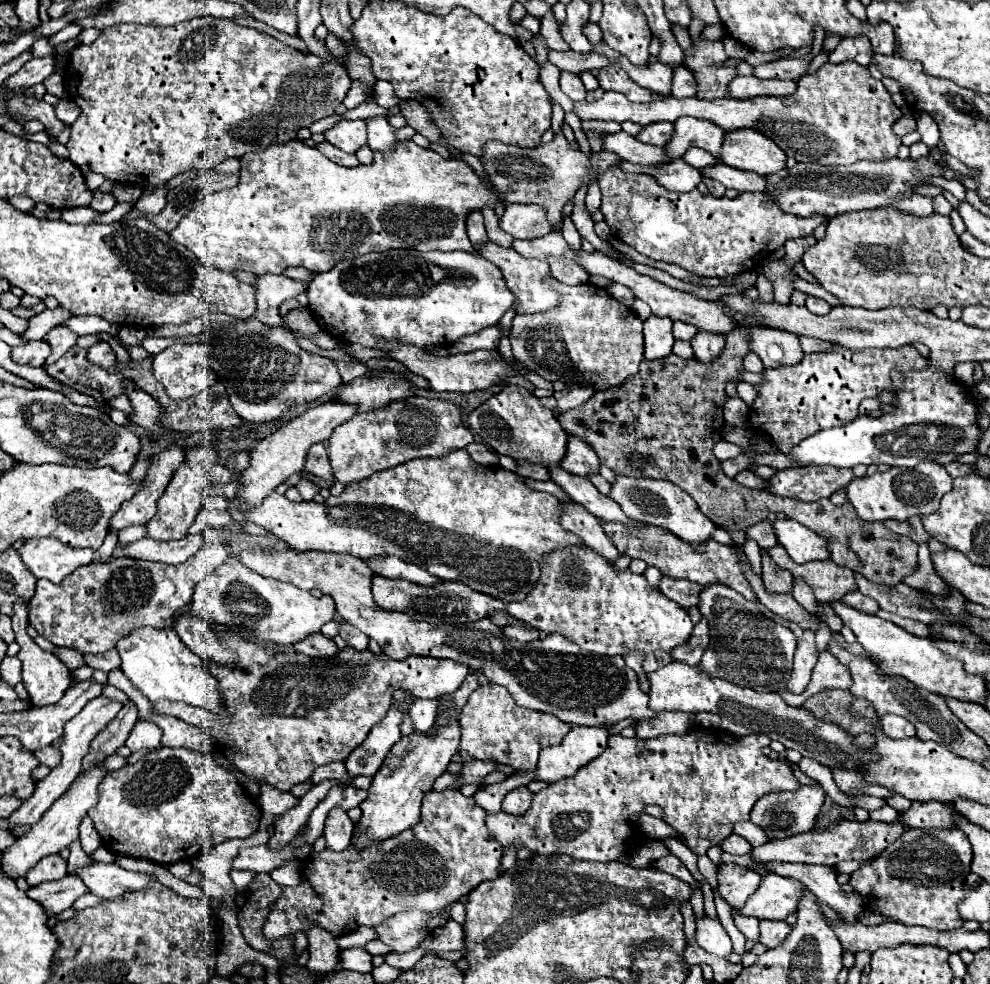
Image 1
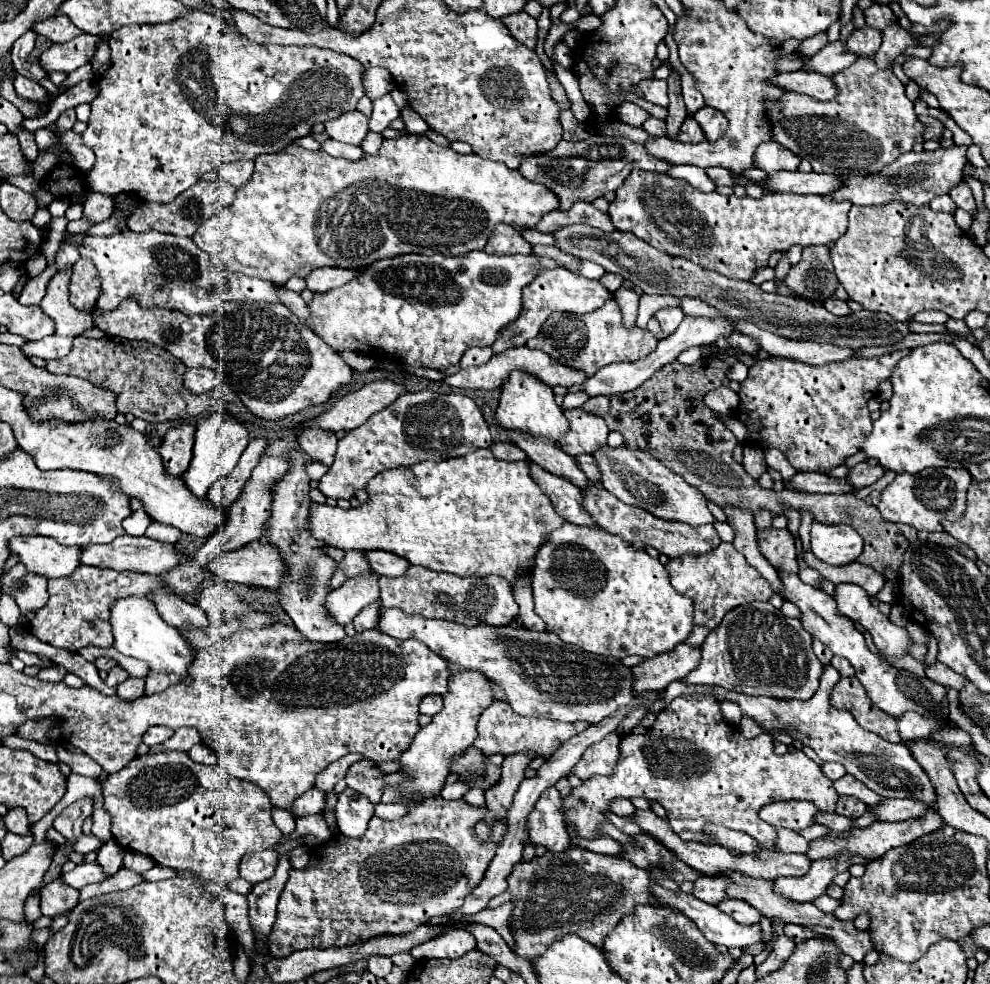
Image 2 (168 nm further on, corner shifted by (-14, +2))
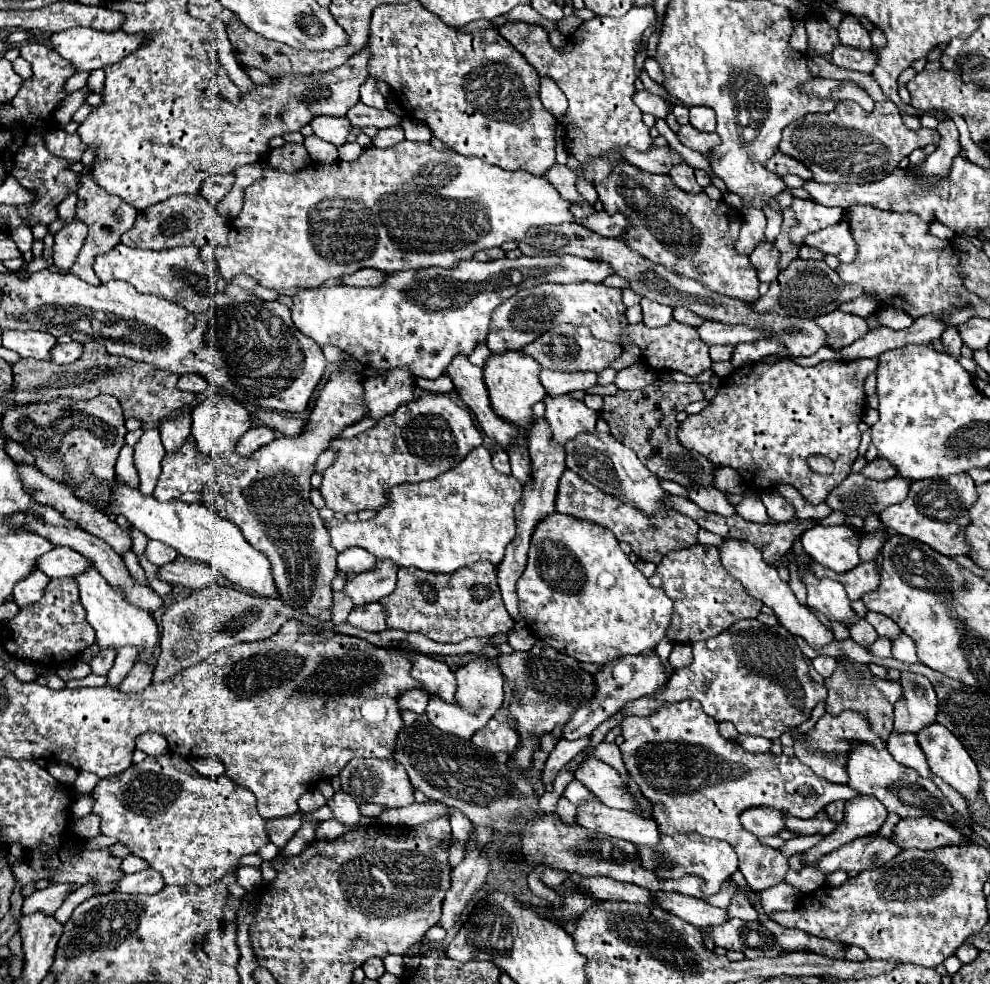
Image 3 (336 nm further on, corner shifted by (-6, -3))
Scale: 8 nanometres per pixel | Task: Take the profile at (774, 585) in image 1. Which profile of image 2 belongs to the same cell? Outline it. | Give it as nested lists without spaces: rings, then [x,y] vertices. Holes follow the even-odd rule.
[[[770,528],[766,532],[760,532],[758,544],[760,544],[760,552],[764,554],[764,558],[776,570],[798,574],[798,554],[796,554],[794,538],[788,530]]]

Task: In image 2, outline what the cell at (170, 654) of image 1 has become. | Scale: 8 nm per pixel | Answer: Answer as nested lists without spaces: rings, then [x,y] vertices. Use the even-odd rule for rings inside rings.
[[[120,598],[112,606],[110,624],[114,630],[114,648],[124,656],[132,656],[144,660],[152,672],[164,672],[174,682],[184,682],[190,676],[190,664],[194,662],[196,654],[188,646],[186,638],[174,630],[174,626],[166,624],[164,618],[158,614],[156,606],[146,598]]]

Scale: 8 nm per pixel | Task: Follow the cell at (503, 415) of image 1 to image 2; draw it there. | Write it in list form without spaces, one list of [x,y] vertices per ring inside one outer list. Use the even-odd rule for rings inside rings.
[[[512,372],[504,382],[500,404],[496,410],[496,422],[504,430],[516,430],[530,436],[542,436],[542,438],[554,438],[554,440],[562,438],[562,434],[566,434],[568,430],[564,410],[554,402],[552,388],[524,372]]]

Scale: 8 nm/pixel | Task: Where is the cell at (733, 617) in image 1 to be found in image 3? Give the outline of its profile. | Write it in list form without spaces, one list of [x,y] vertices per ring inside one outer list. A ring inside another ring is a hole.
[[[756,619],[738,621],[728,631],[694,643],[692,651],[692,665],[674,671],[668,679],[668,687],[660,691],[658,697],[646,695],[628,703],[622,709],[624,717],[650,715],[666,703],[698,699],[704,711],[716,721],[730,721],[742,735],[760,735],[772,741],[786,729],[808,721],[812,709],[826,701],[826,687],[810,677],[804,653],[792,633],[788,637],[782,625],[768,627]]]

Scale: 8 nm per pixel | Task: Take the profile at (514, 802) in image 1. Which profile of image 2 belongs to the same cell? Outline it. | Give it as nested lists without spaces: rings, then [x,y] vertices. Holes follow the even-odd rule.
[[[554,786],[542,792],[534,810],[528,814],[526,826],[532,844],[542,844],[552,852],[562,852],[570,846],[570,838],[560,816],[560,792]]]

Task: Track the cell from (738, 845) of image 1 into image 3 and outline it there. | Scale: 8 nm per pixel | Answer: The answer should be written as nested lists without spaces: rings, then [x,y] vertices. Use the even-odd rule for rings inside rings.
[[[698,833],[688,835],[660,835],[662,839],[662,851],[650,851],[650,847],[638,847],[638,859],[644,867],[652,869],[658,879],[678,879],[682,875],[696,875],[704,881],[702,893],[704,895],[716,895],[726,879],[738,869],[738,857],[736,851],[726,841],[706,839]]]

